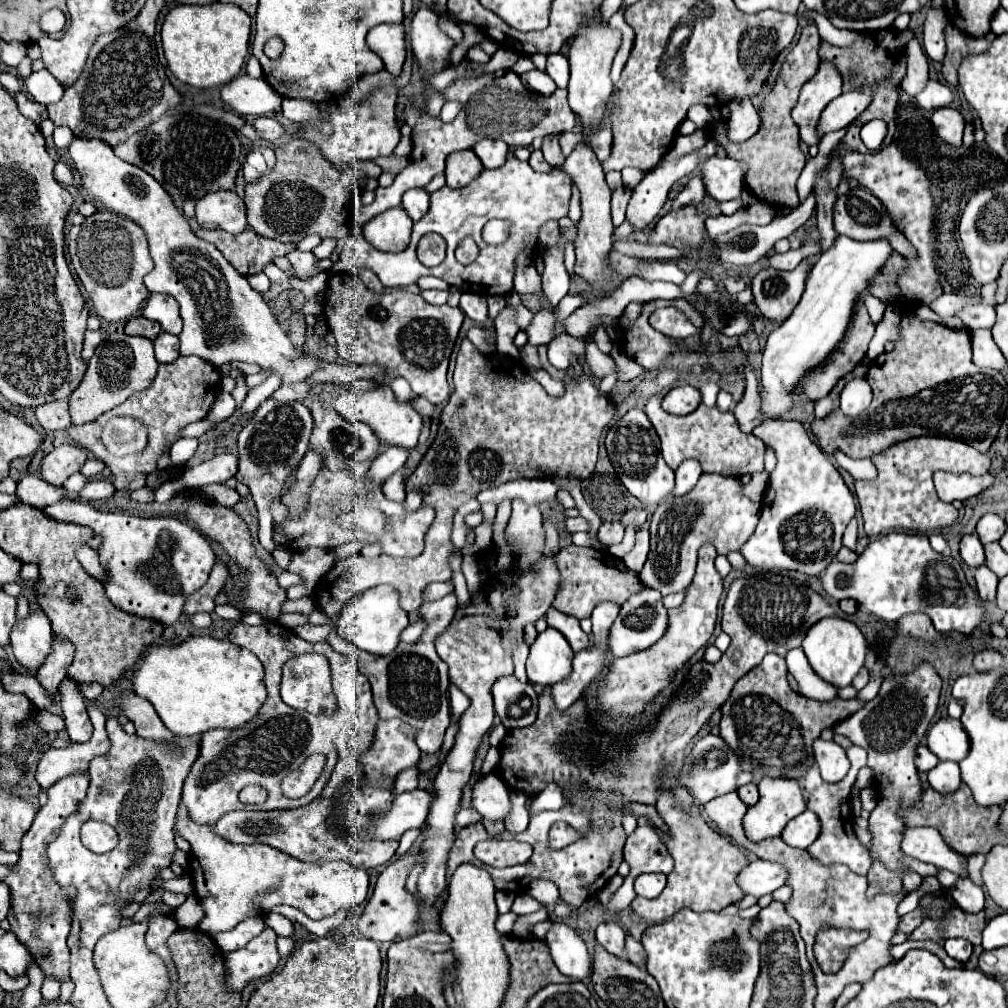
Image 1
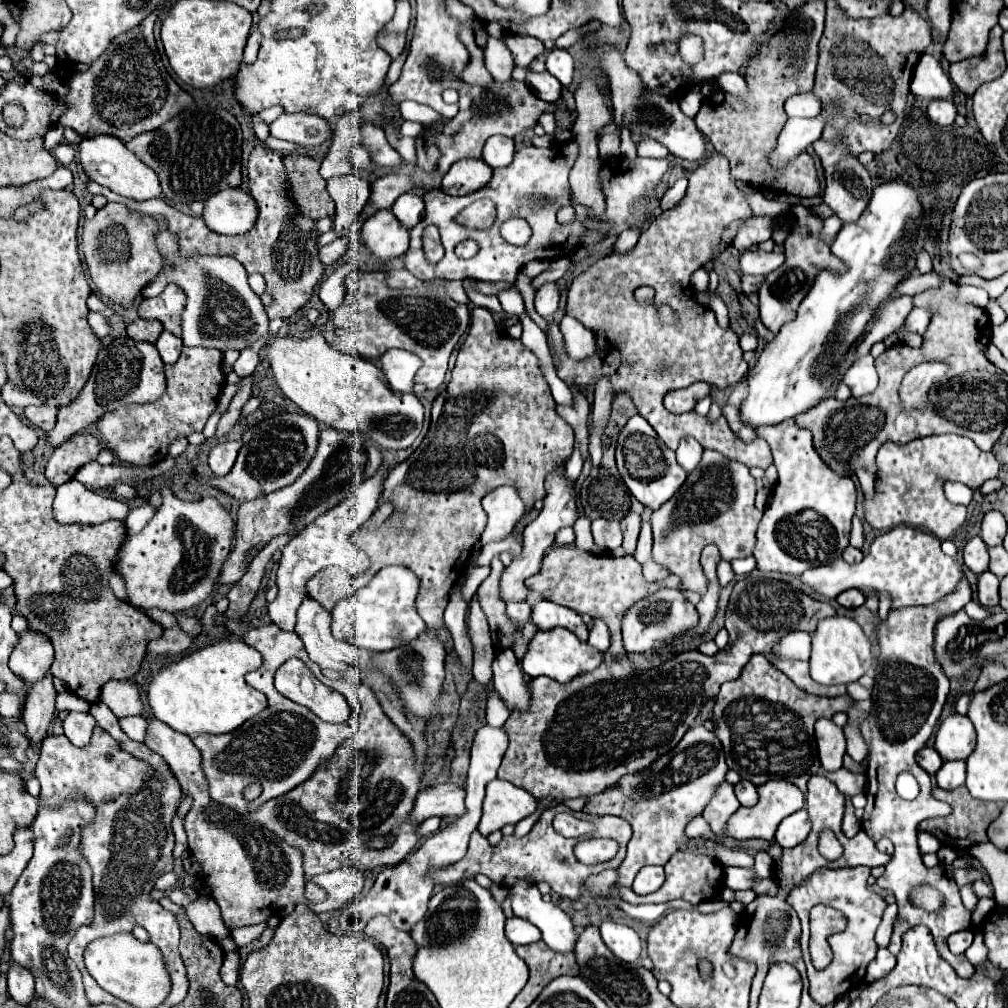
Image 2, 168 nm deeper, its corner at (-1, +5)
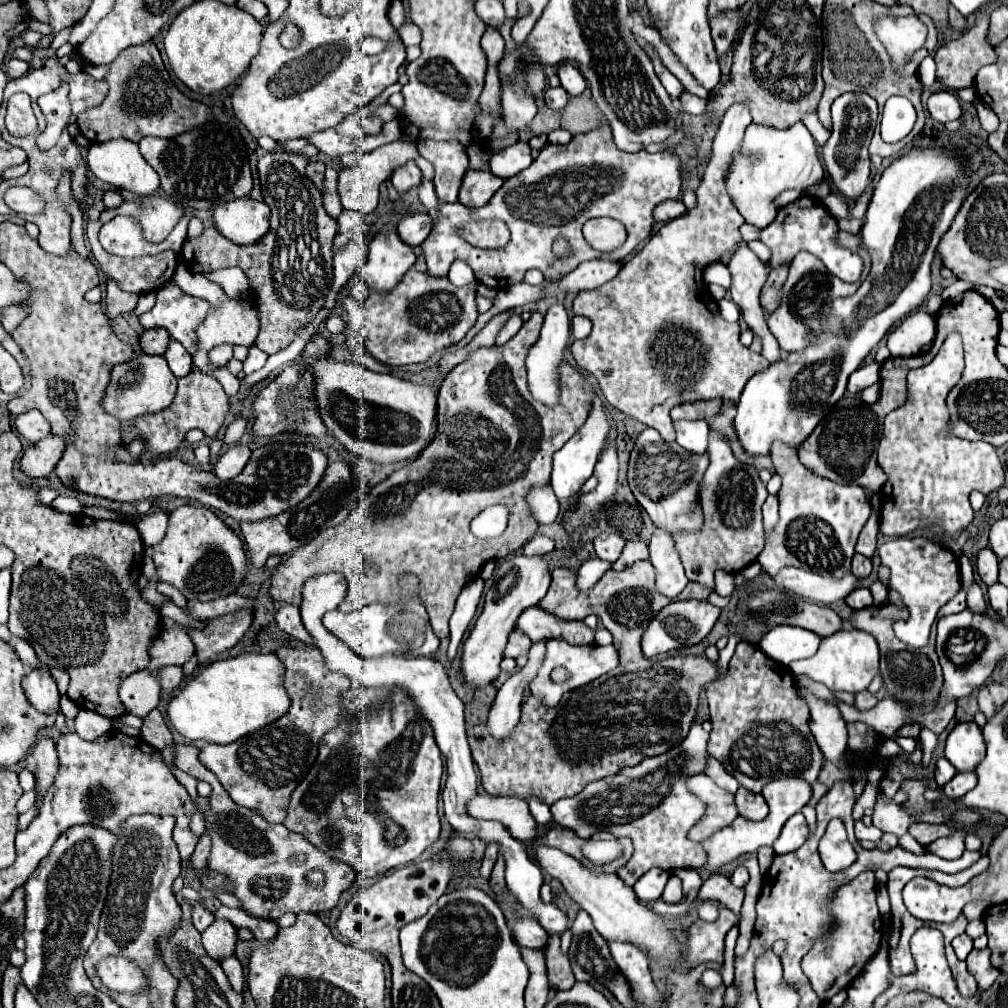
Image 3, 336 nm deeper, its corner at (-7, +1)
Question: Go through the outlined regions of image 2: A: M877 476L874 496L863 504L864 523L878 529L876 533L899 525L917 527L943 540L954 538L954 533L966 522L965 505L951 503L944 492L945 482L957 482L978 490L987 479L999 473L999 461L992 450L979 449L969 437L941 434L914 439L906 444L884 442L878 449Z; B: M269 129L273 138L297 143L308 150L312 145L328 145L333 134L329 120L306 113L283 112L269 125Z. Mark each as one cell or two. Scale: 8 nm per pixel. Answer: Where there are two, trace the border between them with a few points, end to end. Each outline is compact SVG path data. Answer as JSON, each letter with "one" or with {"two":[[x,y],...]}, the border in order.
{"A":"one","B":"one"}

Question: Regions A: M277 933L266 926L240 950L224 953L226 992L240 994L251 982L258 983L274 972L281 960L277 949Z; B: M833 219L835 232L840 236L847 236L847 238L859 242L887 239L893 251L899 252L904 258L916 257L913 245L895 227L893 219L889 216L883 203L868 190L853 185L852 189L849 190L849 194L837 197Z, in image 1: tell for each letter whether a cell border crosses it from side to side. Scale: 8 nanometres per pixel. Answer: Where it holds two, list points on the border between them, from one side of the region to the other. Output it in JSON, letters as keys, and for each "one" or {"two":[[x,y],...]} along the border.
{"A":"one","B":"one"}

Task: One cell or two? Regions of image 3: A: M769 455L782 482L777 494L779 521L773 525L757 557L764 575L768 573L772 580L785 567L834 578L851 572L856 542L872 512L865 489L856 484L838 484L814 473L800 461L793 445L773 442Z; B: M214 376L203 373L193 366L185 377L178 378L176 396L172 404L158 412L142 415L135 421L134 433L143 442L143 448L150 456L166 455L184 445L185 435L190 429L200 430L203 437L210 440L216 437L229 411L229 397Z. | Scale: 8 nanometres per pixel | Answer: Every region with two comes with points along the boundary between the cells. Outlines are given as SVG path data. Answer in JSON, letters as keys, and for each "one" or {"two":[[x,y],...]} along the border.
{"A":"one","B":"one"}

